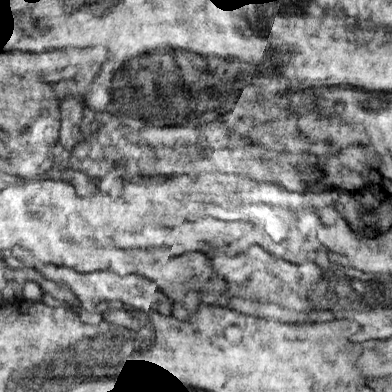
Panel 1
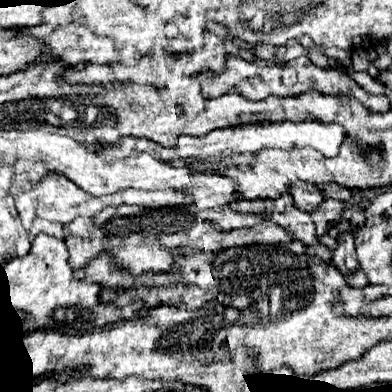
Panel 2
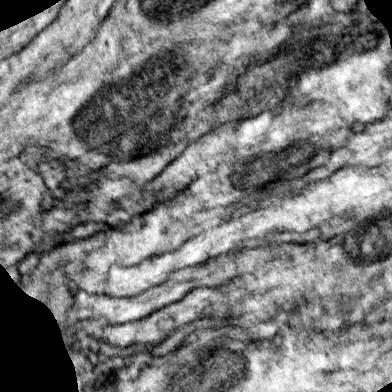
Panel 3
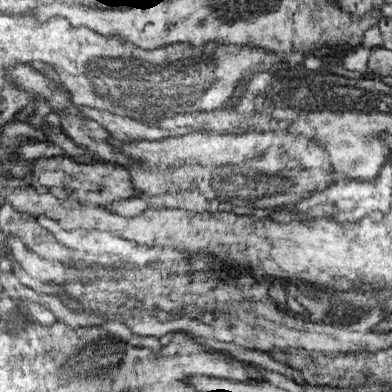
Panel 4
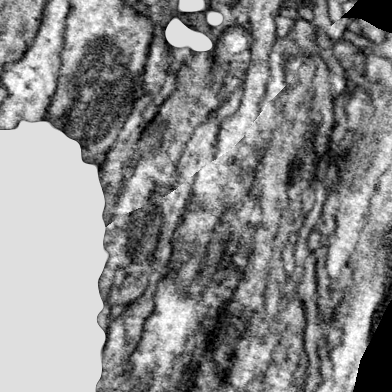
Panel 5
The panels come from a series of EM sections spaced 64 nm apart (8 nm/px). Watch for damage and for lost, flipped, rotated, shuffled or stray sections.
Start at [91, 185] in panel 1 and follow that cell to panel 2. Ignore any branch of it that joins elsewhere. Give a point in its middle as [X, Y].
[331, 190]

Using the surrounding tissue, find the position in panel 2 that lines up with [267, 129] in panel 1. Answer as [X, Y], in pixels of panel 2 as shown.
[162, 266]

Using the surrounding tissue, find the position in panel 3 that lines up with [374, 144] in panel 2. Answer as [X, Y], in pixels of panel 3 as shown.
[78, 289]

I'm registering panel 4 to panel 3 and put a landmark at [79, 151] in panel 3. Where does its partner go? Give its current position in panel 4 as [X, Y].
[80, 87]

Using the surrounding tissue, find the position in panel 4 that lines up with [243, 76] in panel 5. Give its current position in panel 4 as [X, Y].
[82, 200]

